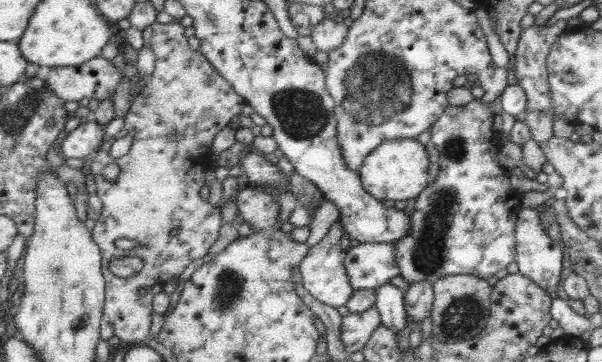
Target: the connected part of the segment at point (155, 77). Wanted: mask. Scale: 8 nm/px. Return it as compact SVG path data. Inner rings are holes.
M155 22L151 25L148 25L144 30L142 30L142 36L144 39L144 44L147 47L151 48L151 51L155 54L155 65L154 71L151 75L147 85L140 91L140 94L137 98L132 101L128 112L124 115L124 124L121 128L121 131L113 137L113 139L108 142L103 142L100 145L100 148L91 155L92 163L90 167L91 173L95 177L95 183L97 186L96 196L102 201L102 210L101 216L97 218L95 227L90 232L92 233L92 238L95 240L95 243L100 247L100 252L102 255L102 274L105 281L105 300L104 300L104 316L105 319L113 326L114 335L117 336L121 343L134 343L134 344L145 344L149 339L149 333L152 325L152 305L151 299L153 299L154 292L157 289L160 289L163 285L176 275L180 275L185 271L185 268L189 263L193 263L195 259L202 258L204 255L207 255L209 248L212 247L213 243L217 241L217 236L219 235L219 228L222 226L223 221L221 217L221 210L218 207L214 207L207 200L201 198L199 195L199 190L203 187L204 180L204 171L205 169L211 168L212 170L215 167L215 164L211 160L212 154L207 152L205 145L209 147L217 133L219 133L235 115L239 115L243 107L247 104L246 101L235 93L235 90L232 88L232 85L229 84L219 73L215 72L215 67L213 67L207 60L206 57L201 53L201 50L191 50L191 47L187 43L187 38L185 37L185 26L181 23L159 23ZM172 133L178 133L176 138L172 138L170 135ZM125 135L131 135L132 145L129 152L119 158L113 158L109 154L109 148L111 143L116 139L121 139ZM109 163L116 163L119 165L120 173L114 183L111 183L109 180L101 176L101 170ZM117 239L133 239L133 241L138 241L139 246L135 247L129 251L119 251L117 246L115 246L115 241ZM113 257L140 257L143 260L143 268L135 275L131 275L131 278L126 280L117 279L113 276L112 272L108 269L108 264Z

